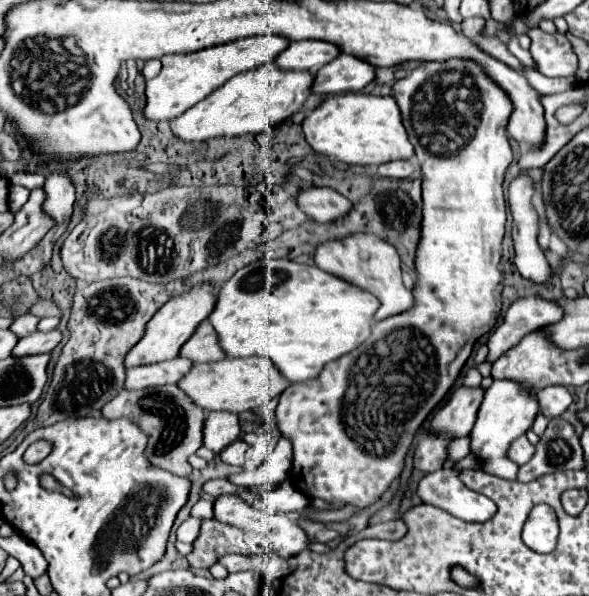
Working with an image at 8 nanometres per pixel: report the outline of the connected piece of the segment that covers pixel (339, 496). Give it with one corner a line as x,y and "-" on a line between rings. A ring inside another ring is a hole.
447,60
447,62
427,62
417,66
407,78
401,78
393,84
393,98
401,110
403,126
409,134
411,144
415,146
415,156
421,164
421,174
423,174
423,226
421,226
421,238
419,238
419,248
415,250
415,272
417,272
417,284
413,288
413,298
415,304
387,320
379,320
373,324
373,334
359,346
355,352
349,352
347,356
341,356
339,360
333,360
323,368
323,372
315,380
305,380
301,384
291,384
279,398
277,406
277,424
279,432
283,438
287,438
293,446
293,466
289,472
289,482
307,498
321,498
329,504
349,504
359,510
371,506
377,502
383,492
389,488
393,480
399,478
405,466
405,456
411,448
415,432
421,428
421,424
427,420
431,410
445,398
445,394
451,390
455,380
459,378
465,362
469,360
475,342
487,334
495,324
501,314
501,292
497,286
501,284
503,276
499,270
499,260
501,260
501,240
505,234
505,198
503,198
503,176
507,166
513,160
509,138
505,132
507,126
507,116
511,116
511,102
507,100
507,94
495,82
487,80
483,76
483,70
477,64
471,64
467,60

